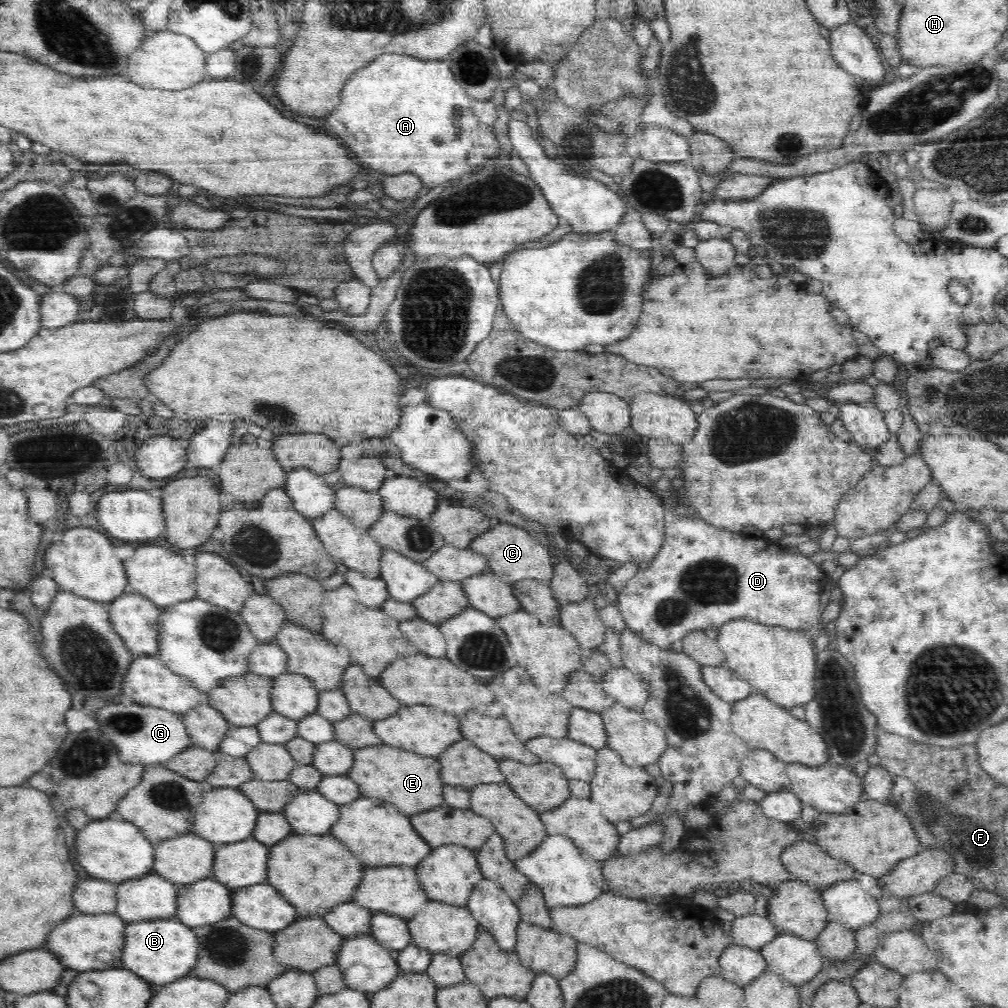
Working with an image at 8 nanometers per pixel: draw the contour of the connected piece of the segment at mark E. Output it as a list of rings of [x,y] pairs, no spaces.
[[[368,746],[368,748],[354,752],[354,766],[349,768],[347,775],[358,784],[362,796],[370,796],[370,798],[378,796],[394,804],[402,814],[412,816],[412,814],[418,814],[418,812],[424,812],[442,804],[442,782],[438,778],[438,772],[440,772],[440,764],[434,758],[410,754],[406,750],[392,748],[392,746]]]

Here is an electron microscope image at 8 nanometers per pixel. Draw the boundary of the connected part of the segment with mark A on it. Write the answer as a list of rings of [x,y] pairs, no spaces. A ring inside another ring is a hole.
[[[396,53],[382,54],[382,58],[376,58],[346,82],[342,102],[328,118],[330,130],[344,140],[348,150],[366,168],[378,170],[383,175],[415,174],[423,182],[424,191],[448,182],[458,183],[476,174],[479,169],[492,164],[489,160],[498,156],[500,143],[494,128],[474,115],[474,99],[458,84],[446,62],[430,62]]]

